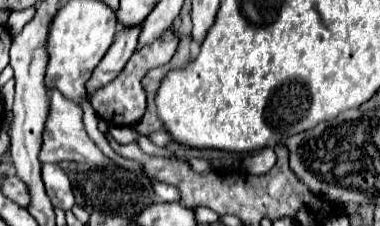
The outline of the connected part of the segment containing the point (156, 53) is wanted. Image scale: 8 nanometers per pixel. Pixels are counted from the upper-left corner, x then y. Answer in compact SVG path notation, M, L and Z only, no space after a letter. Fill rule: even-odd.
M167 29L167 31L163 31L163 35L159 39L137 49L131 55L131 59L127 61L127 65L123 67L123 71L113 81L109 81L105 87L91 93L91 105L97 111L97 115L111 125L135 125L145 113L145 97L143 97L143 89L141 89L141 79L153 67L161 67L161 65L169 63L177 51L177 43L179 43L179 35L173 29Z

